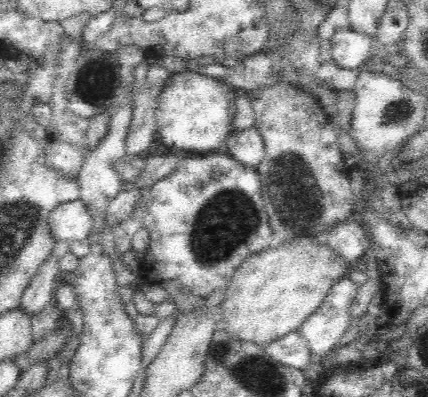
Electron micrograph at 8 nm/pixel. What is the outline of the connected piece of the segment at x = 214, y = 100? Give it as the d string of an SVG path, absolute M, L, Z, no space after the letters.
M191 67L179 73L169 73L156 110L157 146L199 154L226 147L229 136L235 132L232 113L237 94L239 92L225 80L197 73Z

